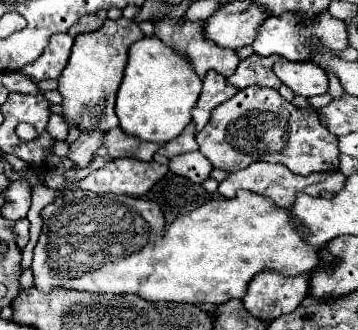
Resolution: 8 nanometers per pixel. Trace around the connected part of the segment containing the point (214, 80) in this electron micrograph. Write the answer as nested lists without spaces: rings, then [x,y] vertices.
[[[209,71],[207,77],[203,79],[203,89],[201,89],[199,101],[191,111],[193,123],[197,125],[197,131],[201,131],[209,123],[213,107],[217,107],[219,103],[231,99],[237,91],[239,89],[235,89],[235,85],[229,85],[223,75],[215,73],[215,71]]]

